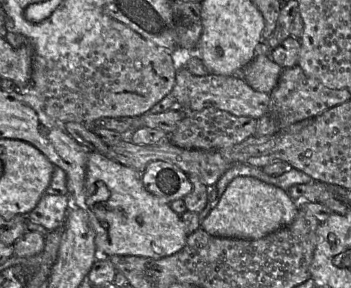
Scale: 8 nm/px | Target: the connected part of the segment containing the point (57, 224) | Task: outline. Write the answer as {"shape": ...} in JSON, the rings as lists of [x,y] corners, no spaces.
{"shape":[[[44,194],[26,217],[48,231],[64,227],[69,212],[69,196]]]}

